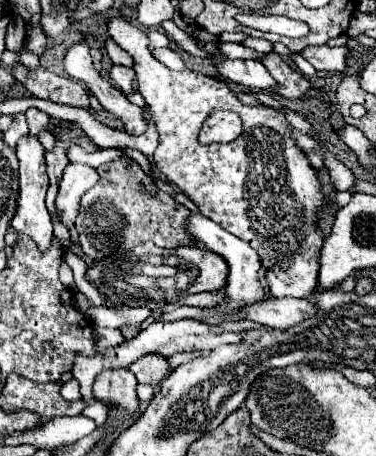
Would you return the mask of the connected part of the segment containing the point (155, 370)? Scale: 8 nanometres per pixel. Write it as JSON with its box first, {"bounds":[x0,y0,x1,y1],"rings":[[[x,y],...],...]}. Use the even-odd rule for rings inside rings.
{"bounds":[127,354,171,386],"rings":[[[145,354],[143,358],[127,366],[127,370],[131,370],[141,384],[149,386],[159,386],[159,382],[171,374],[169,360],[161,354]]]}

